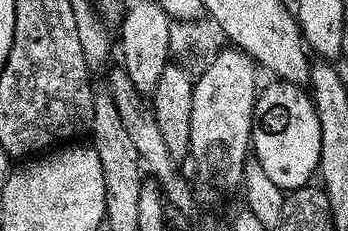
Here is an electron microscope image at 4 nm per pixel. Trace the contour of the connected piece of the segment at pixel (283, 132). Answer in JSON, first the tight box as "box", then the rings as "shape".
{"box":[250,79,322,189],"shape":[[[279,79],[259,90],[254,114],[255,125],[250,142],[254,159],[266,176],[280,189],[301,189],[313,180],[320,167],[322,135],[312,98],[299,85]]]}

